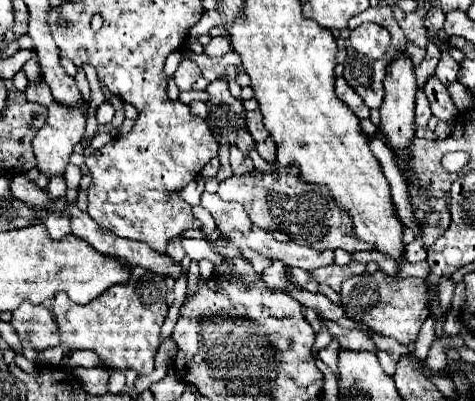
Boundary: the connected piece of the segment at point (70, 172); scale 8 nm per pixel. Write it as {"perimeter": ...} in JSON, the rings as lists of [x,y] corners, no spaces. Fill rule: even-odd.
{"perimeter":[[[73,164],[66,166],[64,178],[67,184],[66,198],[70,202],[76,202],[77,188],[82,177],[82,171],[80,168],[76,168]]]}

